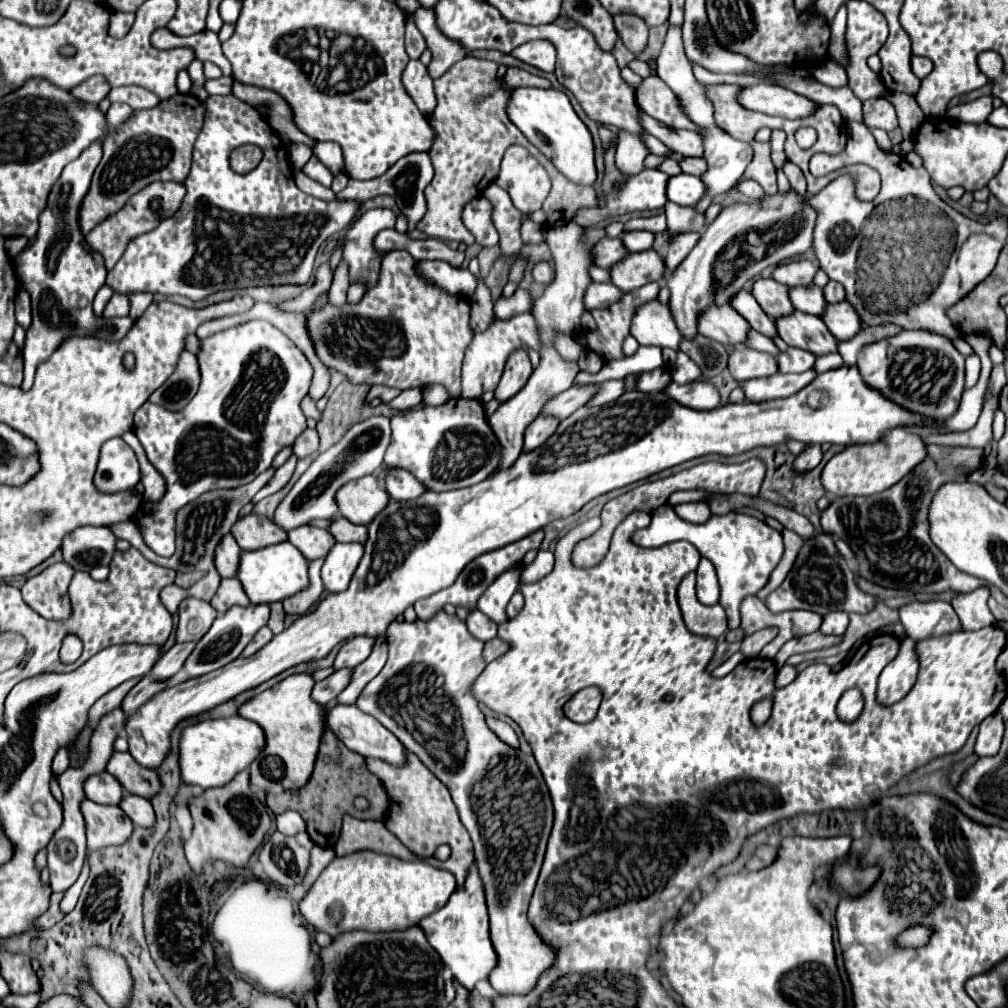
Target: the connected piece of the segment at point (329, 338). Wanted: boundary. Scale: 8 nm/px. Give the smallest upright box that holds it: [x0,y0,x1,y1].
[307,251,475,397]

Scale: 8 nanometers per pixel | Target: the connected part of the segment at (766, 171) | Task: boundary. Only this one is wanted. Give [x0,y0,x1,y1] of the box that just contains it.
[743,141,777,193]

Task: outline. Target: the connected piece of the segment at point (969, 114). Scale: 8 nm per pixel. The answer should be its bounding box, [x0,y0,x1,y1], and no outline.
[947,97,993,123]

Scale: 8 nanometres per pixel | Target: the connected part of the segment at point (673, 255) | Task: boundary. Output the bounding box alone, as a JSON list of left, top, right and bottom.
[667,235,699,275]

